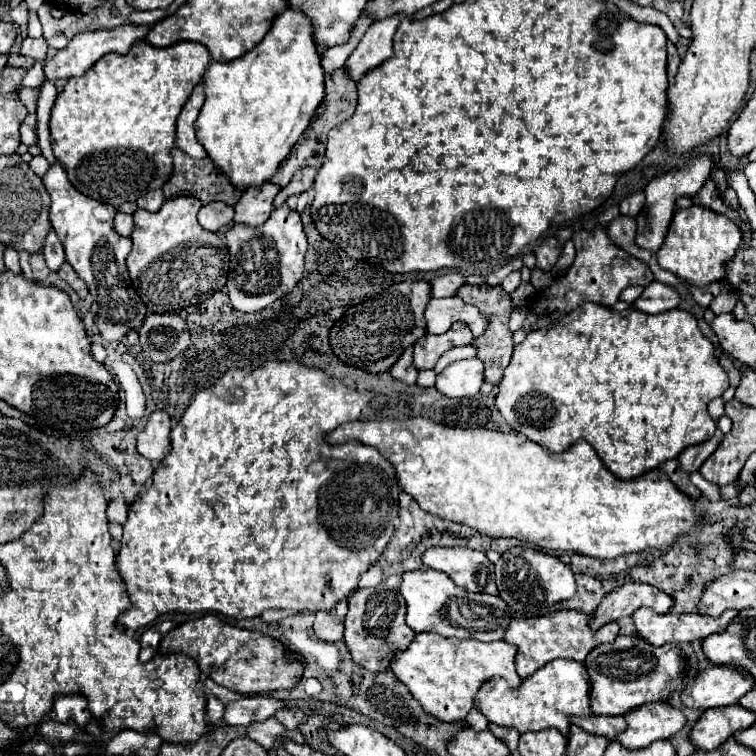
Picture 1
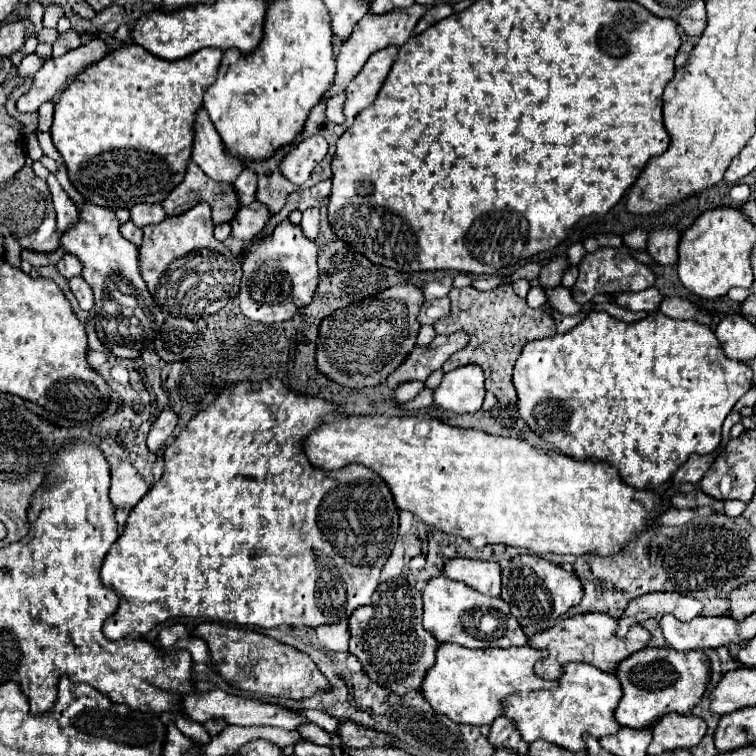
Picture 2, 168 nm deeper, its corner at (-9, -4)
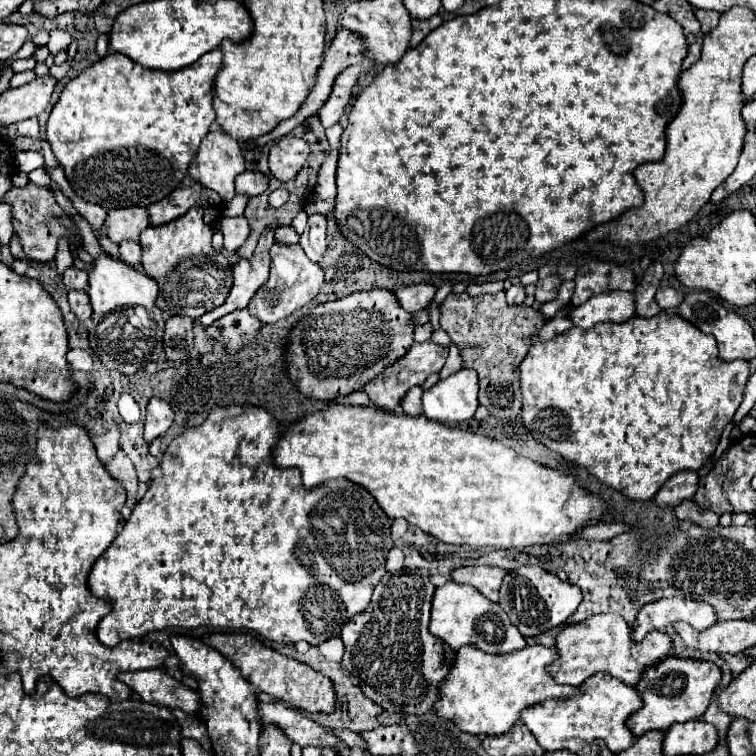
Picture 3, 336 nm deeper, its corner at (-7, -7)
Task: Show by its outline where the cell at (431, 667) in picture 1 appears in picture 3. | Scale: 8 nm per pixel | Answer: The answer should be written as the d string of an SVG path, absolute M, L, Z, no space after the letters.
M542 645L524 647L522 651L508 655L488 655L474 647L460 647L456 651L454 667L442 683L440 699L434 709L440 717L452 719L466 733L502 735L520 719L520 711L548 699L562 699L578 693L578 687L558 685L546 673L546 667L554 659L558 659L556 649Z

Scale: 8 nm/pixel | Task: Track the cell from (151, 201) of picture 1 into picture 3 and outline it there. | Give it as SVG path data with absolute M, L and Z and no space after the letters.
M146 207L114 209L114 211L108 211L106 227L108 227L108 237L116 243L138 241L140 233L146 227L150 227L150 219L146 213Z

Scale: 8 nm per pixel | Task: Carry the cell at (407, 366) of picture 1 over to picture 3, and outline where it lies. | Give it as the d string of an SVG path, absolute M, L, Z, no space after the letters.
M414 387L402 399L402 411L406 415L420 415L422 413L422 401L420 399L422 399L422 387Z

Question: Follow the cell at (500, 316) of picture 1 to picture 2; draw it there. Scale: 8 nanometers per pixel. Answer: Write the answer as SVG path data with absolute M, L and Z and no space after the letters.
M510 284L490 292L480 292L476 288L460 288L460 290L452 288L448 298L452 300L452 312L448 318L440 320L434 326L434 330L436 334L454 334L456 330L464 330L470 334L470 342L464 350L450 356L448 362L442 366L442 370L448 372L464 364L480 364L486 372L486 390L494 392L494 396L502 404L516 404L512 366L526 342L556 334L552 316L544 314L542 310L530 308L524 298L512 292Z

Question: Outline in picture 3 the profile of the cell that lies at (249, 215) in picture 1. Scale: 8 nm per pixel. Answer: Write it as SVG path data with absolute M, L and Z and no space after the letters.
M224 217L222 219L222 235L224 235L224 249L238 251L238 247L248 239L250 227L246 217Z

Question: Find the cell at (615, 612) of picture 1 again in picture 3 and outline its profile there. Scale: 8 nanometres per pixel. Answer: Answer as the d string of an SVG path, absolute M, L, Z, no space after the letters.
M684 597L660 599L660 601L648 603L640 609L632 639L638 643L650 631L662 631L666 625L672 625L676 621L690 623L694 629L702 631L702 629L708 629L710 625L714 625L718 621L718 617L716 617L714 607L710 607L704 601L692 601L692 599L684 599Z

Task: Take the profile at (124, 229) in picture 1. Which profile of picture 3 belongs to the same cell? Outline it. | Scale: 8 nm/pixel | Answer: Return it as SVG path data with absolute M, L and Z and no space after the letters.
M136 241L120 243L120 257L122 257L124 263L128 263L132 267L138 267L140 265L140 255L142 255L140 243L136 243Z

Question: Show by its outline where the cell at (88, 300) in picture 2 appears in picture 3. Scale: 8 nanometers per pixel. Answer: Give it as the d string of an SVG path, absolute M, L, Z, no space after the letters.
M68 291L68 303L72 313L80 319L80 321L88 321L92 317L92 307L90 307L90 299L84 291Z

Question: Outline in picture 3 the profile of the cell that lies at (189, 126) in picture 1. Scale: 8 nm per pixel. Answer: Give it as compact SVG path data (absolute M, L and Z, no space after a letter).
M216 127L212 129L214 131L202 139L196 155L200 163L200 183L222 195L228 203L236 195L234 179L244 171L244 155L236 139L226 137Z

